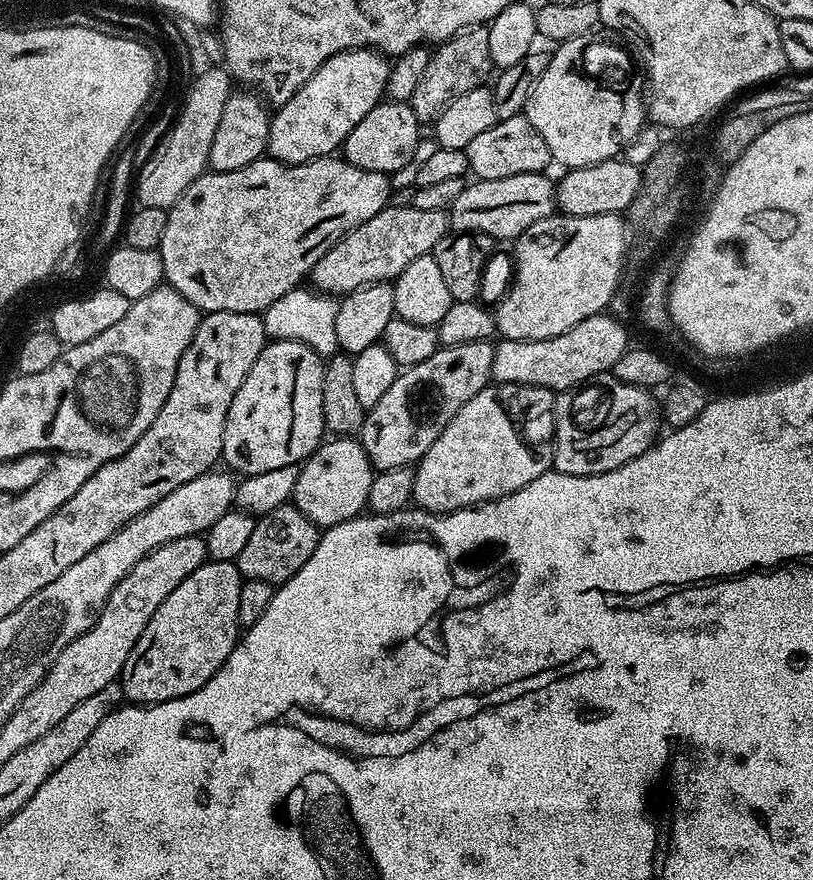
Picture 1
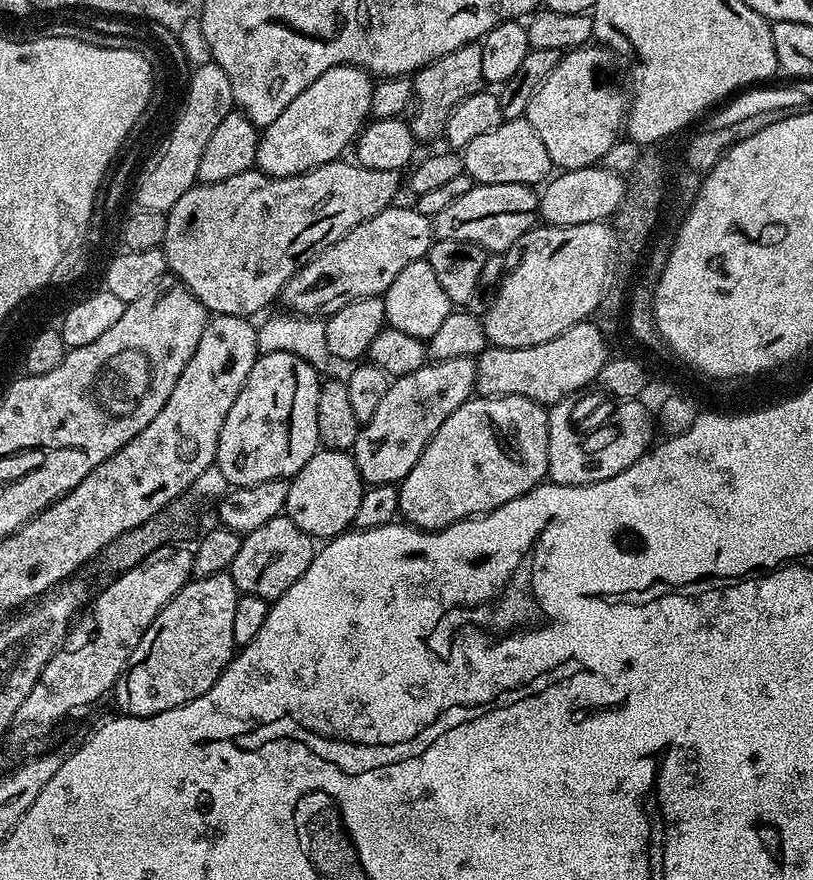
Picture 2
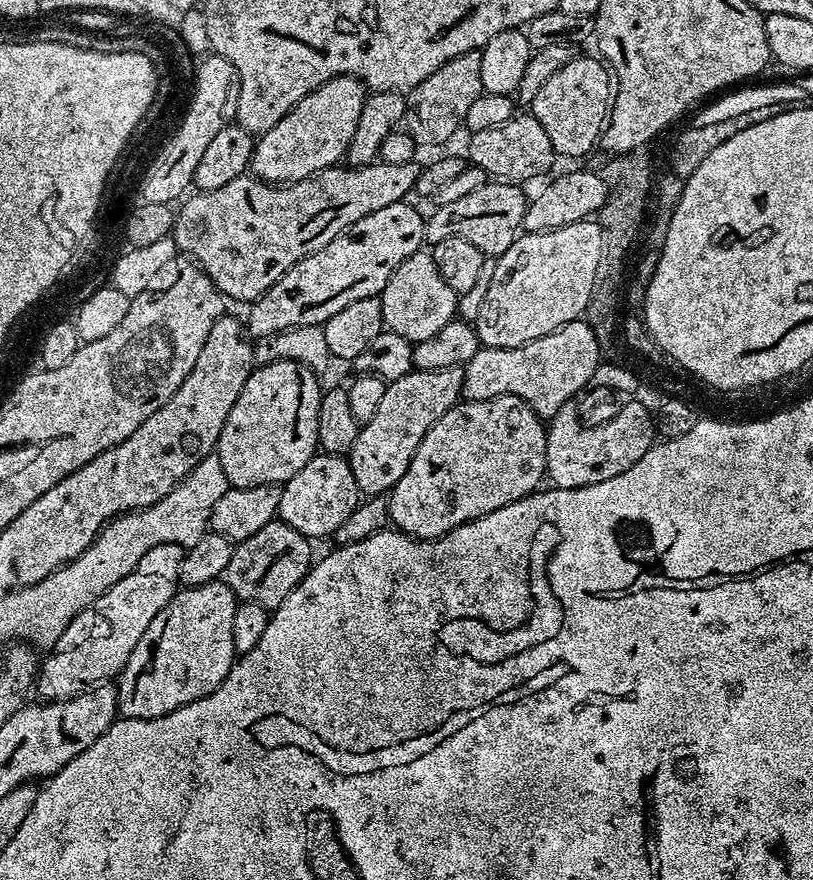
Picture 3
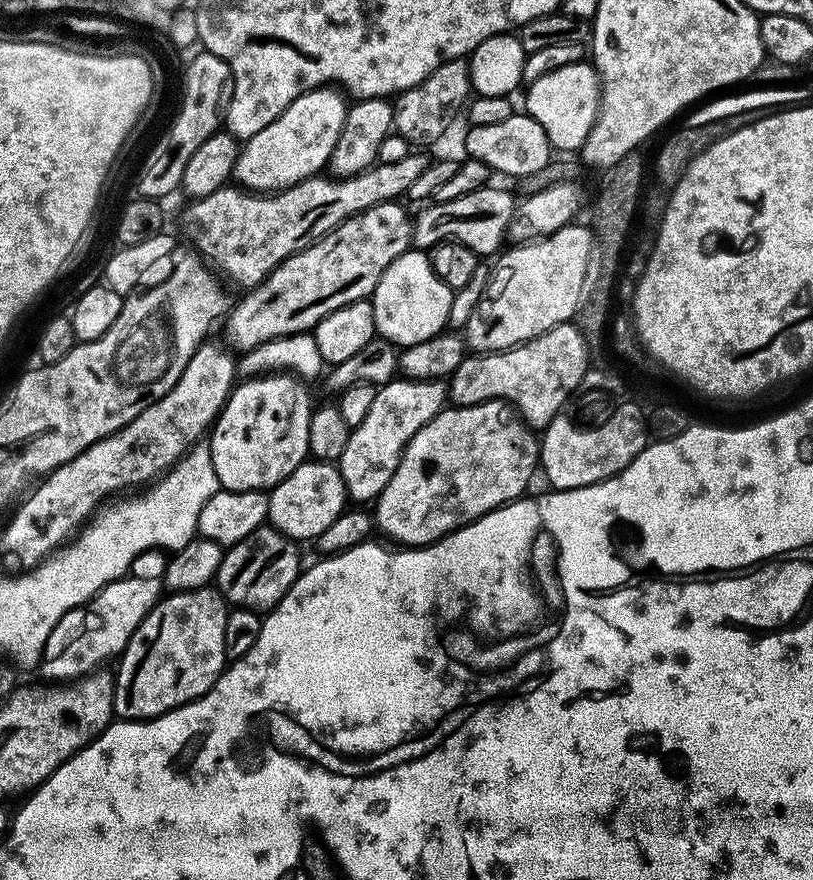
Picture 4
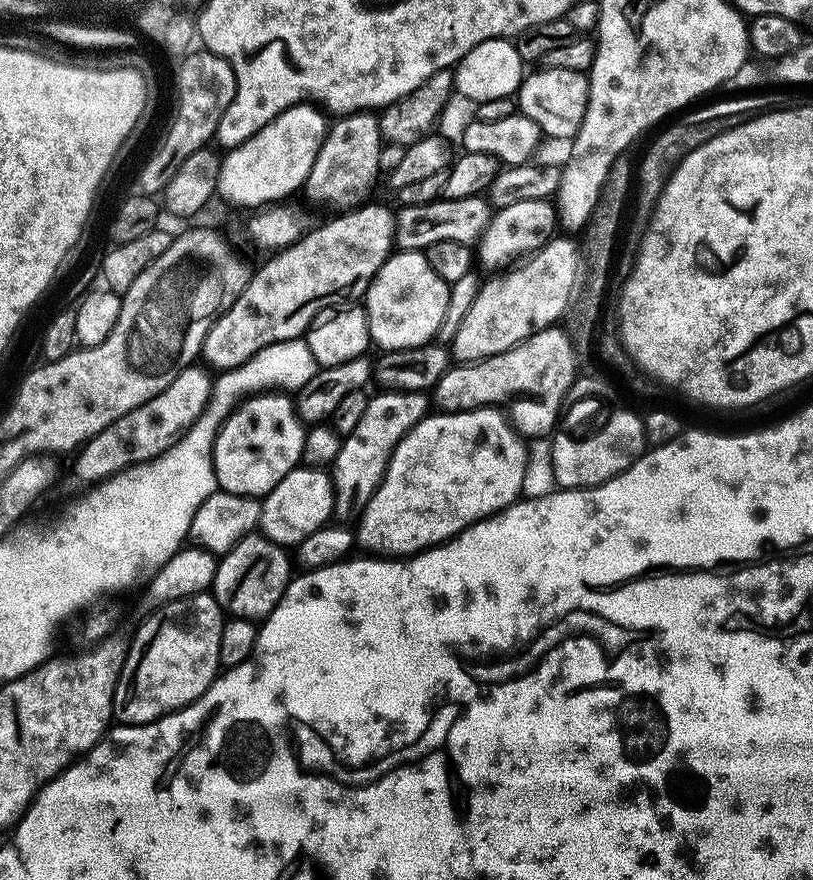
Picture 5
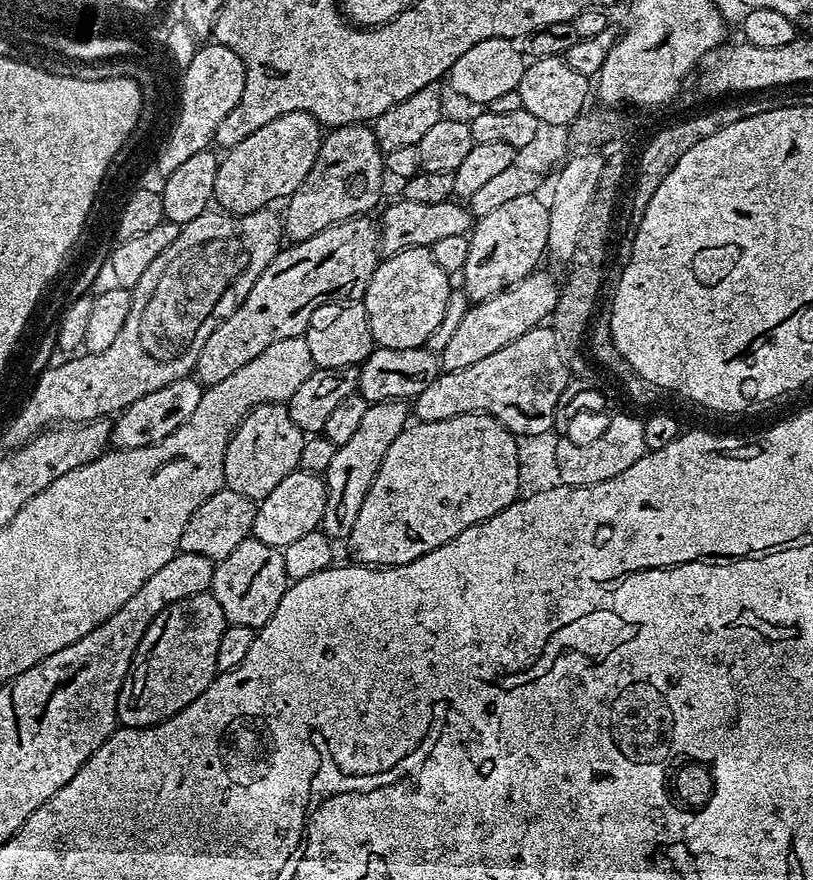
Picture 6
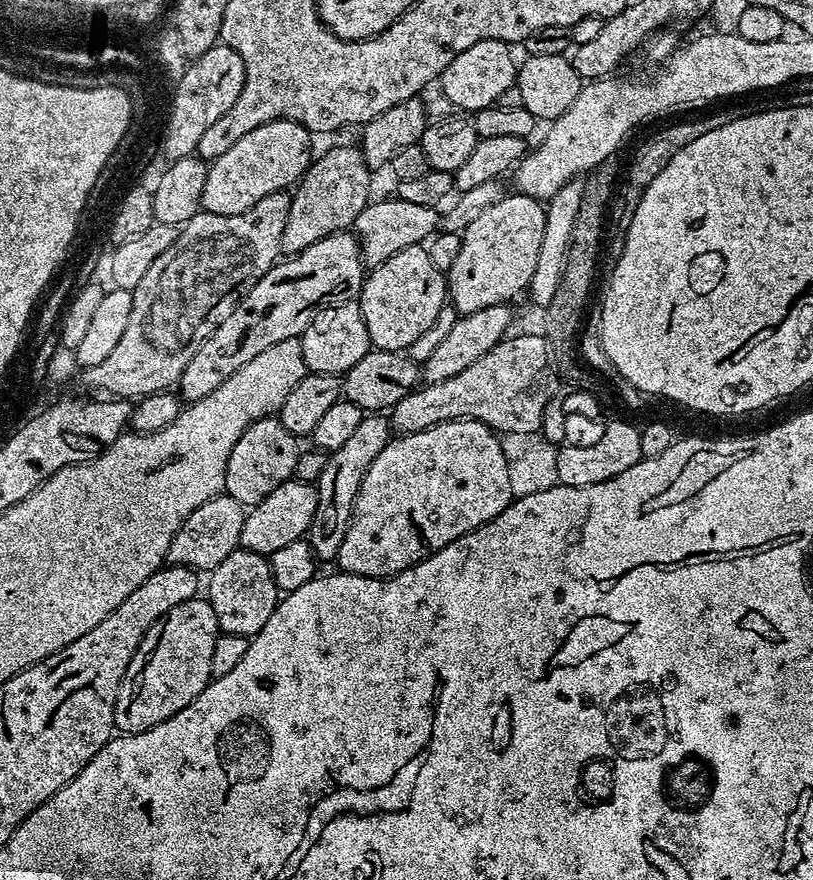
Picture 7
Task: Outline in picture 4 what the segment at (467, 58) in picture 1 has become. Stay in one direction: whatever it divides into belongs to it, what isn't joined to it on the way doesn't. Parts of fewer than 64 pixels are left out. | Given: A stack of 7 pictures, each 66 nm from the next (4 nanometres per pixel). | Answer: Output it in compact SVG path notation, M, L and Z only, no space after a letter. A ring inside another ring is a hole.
M445 60L429 74L418 86L407 88L399 93L392 104L392 128L395 135L410 142L416 140L436 140L444 132L444 123L448 120L448 111L459 100L467 101L470 96L468 83L468 60Z

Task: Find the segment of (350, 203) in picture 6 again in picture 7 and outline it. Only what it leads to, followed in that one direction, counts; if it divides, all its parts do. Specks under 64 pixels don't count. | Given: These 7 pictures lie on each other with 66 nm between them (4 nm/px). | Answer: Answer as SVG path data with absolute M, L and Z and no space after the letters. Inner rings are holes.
M345 146L342 148L328 148L320 157L313 159L308 165L308 171L300 177L291 193L292 201L288 207L286 218L286 230L282 230L282 242L280 251L285 257L296 256L306 246L314 246L322 238L331 236L334 232L343 232L351 229L356 223L358 214L370 203L368 191L372 188L373 173L364 161L364 153L356 146Z

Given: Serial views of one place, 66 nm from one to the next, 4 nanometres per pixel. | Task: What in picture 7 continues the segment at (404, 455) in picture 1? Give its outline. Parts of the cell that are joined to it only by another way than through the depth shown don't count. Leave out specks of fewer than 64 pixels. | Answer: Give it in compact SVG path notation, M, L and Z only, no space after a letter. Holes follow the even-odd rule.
M368 414L358 422L354 435L345 444L338 446L336 452L328 456L326 470L322 470L319 480L314 485L318 506L314 510L314 518L310 522L306 537L308 545L321 561L335 561L338 550L342 546L342 538L346 538L346 530L352 517L352 504L358 498L362 478L370 470L370 462L374 462L374 458L382 454L389 439L389 421L383 415Z

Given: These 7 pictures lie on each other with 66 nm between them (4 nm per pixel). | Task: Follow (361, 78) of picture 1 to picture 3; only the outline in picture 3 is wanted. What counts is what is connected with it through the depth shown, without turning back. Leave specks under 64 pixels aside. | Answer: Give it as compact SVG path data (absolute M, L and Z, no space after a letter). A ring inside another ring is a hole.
M335 76L333 80L320 85L309 96L301 98L270 130L259 133L252 149L251 175L266 184L283 186L312 176L315 172L321 172L323 168L339 165L348 151L348 143L365 99L364 85L359 80L355 80L353 76Z

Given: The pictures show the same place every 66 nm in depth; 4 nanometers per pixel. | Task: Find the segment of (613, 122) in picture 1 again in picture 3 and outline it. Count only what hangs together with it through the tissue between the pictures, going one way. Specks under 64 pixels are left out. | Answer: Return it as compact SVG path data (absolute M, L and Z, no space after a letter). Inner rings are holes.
M577 55L554 78L548 82L532 99L531 115L546 130L546 138L550 138L552 151L560 156L584 156L593 147L597 147L600 134L610 111L610 101L614 95L614 80L603 59L595 55Z

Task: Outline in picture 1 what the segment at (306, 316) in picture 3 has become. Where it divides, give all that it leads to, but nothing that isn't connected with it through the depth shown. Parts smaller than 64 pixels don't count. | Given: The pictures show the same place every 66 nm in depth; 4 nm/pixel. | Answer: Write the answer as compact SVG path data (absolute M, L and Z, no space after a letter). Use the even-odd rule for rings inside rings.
M389 206L374 214L374 218L362 222L362 226L347 232L333 248L326 250L324 257L312 267L311 287L333 298L340 298L366 284L395 281L402 270L414 262L414 258L431 254L434 246L438 246L438 242L449 232L445 209L418 210L411 206Z

